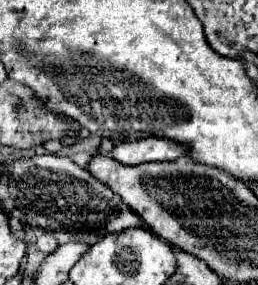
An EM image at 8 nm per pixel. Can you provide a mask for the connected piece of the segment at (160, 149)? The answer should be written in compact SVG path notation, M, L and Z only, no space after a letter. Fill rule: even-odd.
M144 137L134 141L122 141L112 151L110 157L122 165L140 165L150 161L174 161L188 153L188 147L178 141L162 137Z

